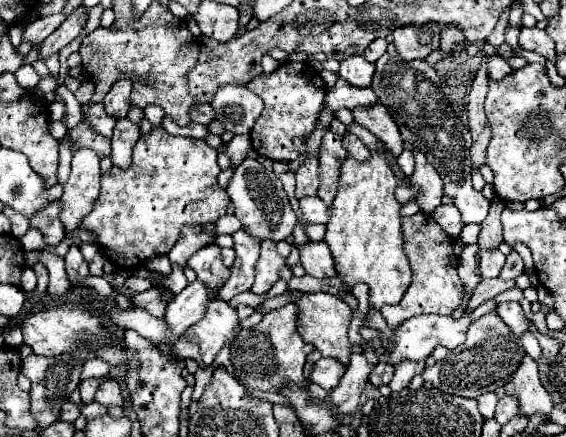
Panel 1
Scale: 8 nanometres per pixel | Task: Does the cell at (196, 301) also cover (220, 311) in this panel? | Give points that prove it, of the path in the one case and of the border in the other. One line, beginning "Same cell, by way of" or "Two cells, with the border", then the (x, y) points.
Two cells, with the border (186, 334), (191, 326), (194, 326), (203, 318), (204, 313), (207, 311), (207, 306), (212, 303), (214, 297)

